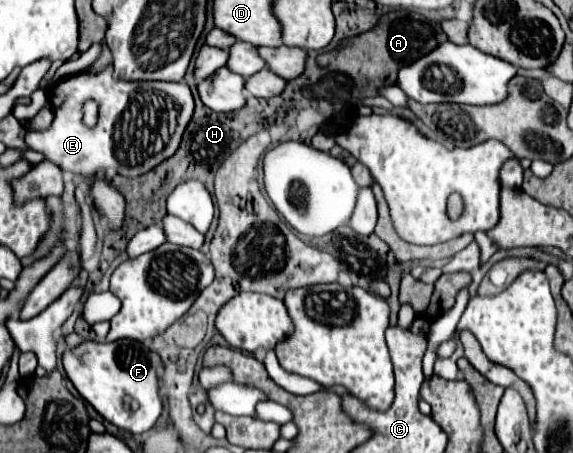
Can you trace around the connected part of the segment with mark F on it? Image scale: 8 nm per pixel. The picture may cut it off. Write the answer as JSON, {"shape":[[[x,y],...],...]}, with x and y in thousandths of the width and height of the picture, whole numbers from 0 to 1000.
{"shape":[[[204,751],[204,755],[145,755],[141,764],[117,773],[110,781],[110,808],[134,857],[134,865],[194,936],[201,936],[211,949],[222,949],[229,958],[250,958],[271,940],[284,909],[284,887],[277,874],[277,817],[284,812],[284,799],[277,781],[260,773],[253,759],[236,751]]]}

